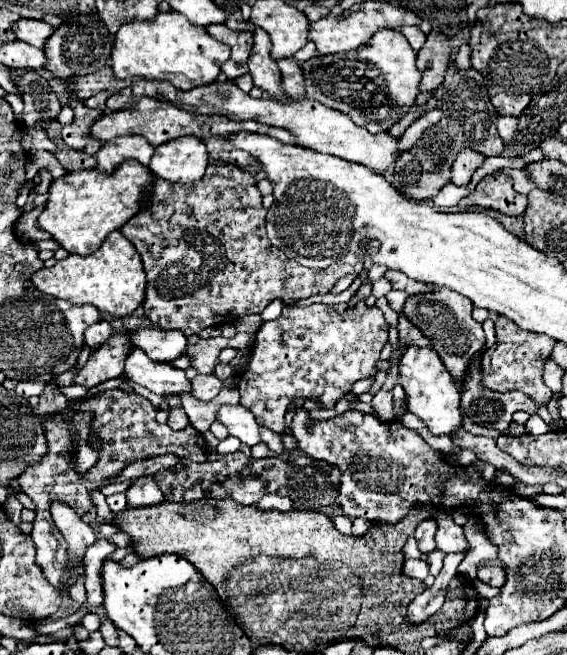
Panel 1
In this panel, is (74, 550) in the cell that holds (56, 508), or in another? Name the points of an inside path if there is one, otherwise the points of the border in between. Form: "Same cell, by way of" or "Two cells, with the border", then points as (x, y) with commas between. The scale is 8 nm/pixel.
Same cell, by way of (74, 528)

